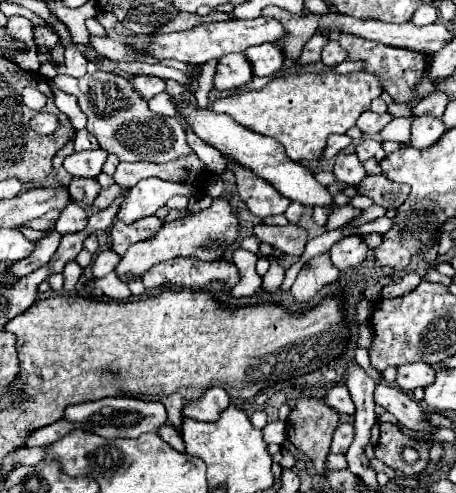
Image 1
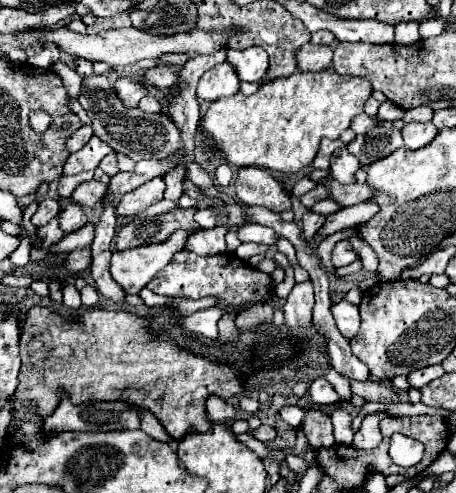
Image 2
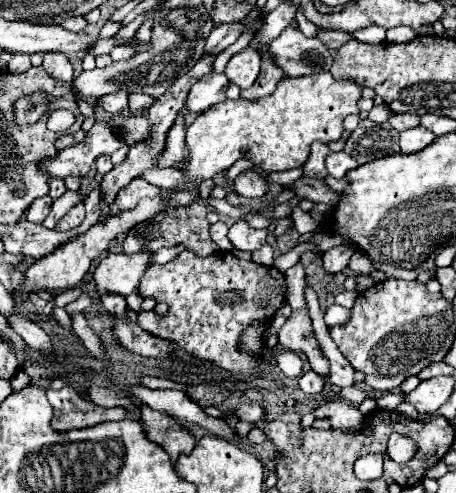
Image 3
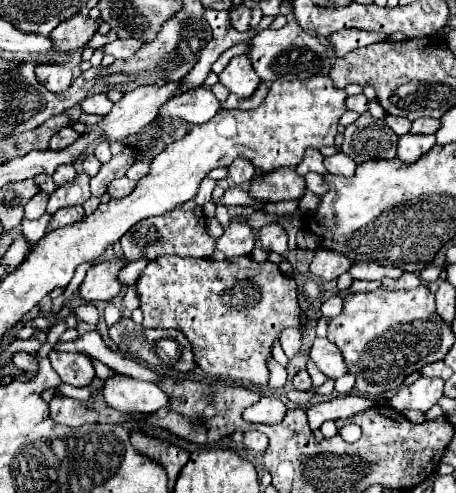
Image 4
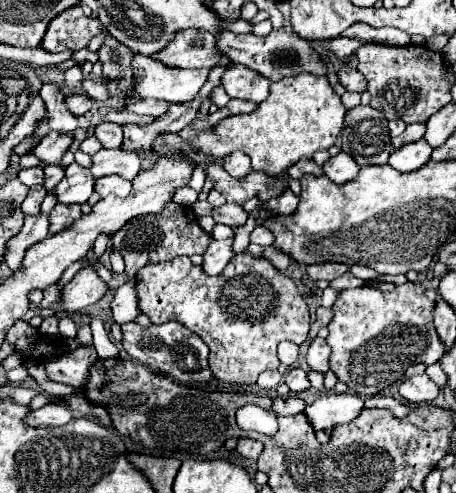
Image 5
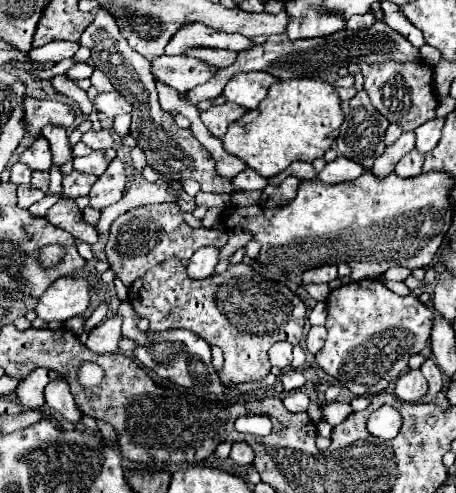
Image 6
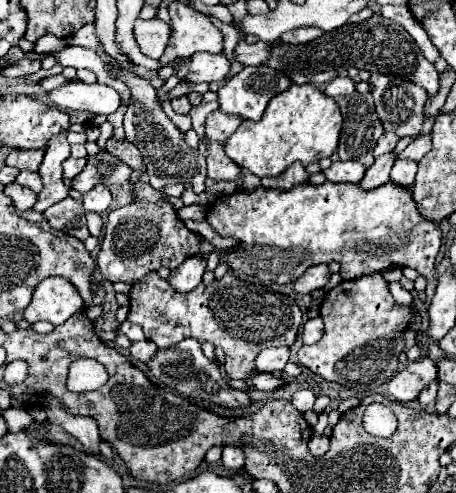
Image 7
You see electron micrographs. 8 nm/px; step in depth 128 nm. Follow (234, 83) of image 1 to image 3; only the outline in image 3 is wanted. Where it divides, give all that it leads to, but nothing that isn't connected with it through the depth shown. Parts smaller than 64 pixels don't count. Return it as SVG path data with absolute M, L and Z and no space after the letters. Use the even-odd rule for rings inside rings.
M210 72L206 76L202 76L190 90L188 94L188 102L186 108L190 112L206 112L208 108L212 108L214 104L222 102L226 98L226 88L230 86L230 80L224 74L216 74Z

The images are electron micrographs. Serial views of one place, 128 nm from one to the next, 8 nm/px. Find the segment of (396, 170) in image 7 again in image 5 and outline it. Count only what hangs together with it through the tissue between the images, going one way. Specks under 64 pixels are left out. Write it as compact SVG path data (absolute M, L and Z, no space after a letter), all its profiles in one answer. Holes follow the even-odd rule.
M418 140L418 142L410 142L394 150L390 154L388 164L400 172L412 172L424 166L430 160L430 154L432 154L432 146L426 140Z

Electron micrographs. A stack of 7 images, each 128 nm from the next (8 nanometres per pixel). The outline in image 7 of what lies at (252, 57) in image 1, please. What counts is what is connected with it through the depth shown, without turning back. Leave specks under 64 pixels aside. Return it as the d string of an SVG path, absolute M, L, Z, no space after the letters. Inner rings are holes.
M248 66L242 68L242 72L238 72L234 78L230 78L220 90L218 90L218 102L220 102L220 110L228 112L228 114L238 114L244 120L260 120L270 98L284 92L292 82L288 80L288 76L284 76L282 72L272 72L272 68L264 68L264 66Z

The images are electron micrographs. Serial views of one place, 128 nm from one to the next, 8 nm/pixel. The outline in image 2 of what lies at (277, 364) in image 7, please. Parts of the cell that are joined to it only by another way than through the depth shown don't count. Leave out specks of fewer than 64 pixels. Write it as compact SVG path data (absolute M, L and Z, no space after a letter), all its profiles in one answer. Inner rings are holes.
M302 282L292 288L284 304L284 320L288 328L306 328L312 320L314 306L314 286L312 282ZM332 366L326 370L324 378L328 378L328 382L330 382L332 386L336 386L338 396L340 396L344 402L350 402L350 400L352 400L352 386L350 386L350 382L344 380L344 376L336 376L336 370L334 370Z

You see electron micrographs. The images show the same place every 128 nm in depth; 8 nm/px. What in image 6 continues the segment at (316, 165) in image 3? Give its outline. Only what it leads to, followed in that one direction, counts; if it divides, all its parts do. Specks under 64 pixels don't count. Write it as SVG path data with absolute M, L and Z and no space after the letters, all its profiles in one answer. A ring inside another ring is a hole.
M292 162L284 172L280 172L278 176L274 176L274 178L270 180L270 184L276 186L276 184L280 184L284 178L288 178L288 176L312 180L312 178L316 178L316 170L314 170L314 166L308 164L308 162Z

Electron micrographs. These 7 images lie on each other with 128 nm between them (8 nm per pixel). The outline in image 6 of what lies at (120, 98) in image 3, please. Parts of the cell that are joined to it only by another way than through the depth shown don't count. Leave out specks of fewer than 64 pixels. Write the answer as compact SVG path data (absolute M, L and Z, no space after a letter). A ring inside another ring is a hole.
M26 98L24 110L26 110L26 128L32 134L40 134L40 128L44 124L60 124L68 128L74 122L74 108L66 102Z

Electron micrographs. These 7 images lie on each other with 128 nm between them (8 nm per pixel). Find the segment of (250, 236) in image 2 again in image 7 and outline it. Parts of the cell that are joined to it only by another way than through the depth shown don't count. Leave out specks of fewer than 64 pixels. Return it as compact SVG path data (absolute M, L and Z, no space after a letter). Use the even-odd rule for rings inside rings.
M190 256L180 264L180 268L172 270L168 282L178 290L178 292L190 292L202 282L202 274L206 272L206 260L200 256Z

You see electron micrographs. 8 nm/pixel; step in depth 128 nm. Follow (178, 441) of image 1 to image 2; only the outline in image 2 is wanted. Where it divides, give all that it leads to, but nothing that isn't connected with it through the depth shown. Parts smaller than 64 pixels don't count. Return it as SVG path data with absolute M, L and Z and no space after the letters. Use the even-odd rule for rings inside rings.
M144 410L144 420L142 420L142 430L148 434L148 436L152 436L154 440L160 440L160 442L168 442L168 444L172 444L174 440L168 436L168 432L166 432L166 428L156 420L156 416L152 414L152 412L148 412L148 410Z

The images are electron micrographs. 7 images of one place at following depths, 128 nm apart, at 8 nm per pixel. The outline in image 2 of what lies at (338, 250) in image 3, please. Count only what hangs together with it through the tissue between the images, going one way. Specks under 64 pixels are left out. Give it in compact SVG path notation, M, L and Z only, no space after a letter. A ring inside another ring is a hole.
M348 240L338 242L338 244L334 246L334 250L332 250L332 264L334 264L334 268L348 266L348 264L352 264L356 258L358 258L358 254L352 250L352 246L350 246Z

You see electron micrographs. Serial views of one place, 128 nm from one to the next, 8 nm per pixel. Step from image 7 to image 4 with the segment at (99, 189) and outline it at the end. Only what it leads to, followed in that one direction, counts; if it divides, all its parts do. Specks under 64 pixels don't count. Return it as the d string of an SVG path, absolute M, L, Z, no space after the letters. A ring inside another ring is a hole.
M124 176L124 178L114 180L114 182L108 186L108 194L110 194L112 198L124 198L124 196L128 196L134 188L136 188L136 182Z

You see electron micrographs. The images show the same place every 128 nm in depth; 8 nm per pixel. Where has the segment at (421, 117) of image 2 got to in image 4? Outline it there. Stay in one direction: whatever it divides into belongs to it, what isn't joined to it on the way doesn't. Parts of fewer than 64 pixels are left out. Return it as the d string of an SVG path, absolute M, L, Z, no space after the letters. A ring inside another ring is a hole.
M386 116L386 122L390 124L390 128L392 128L398 136L410 132L410 124L412 124L408 118L394 118L394 116Z

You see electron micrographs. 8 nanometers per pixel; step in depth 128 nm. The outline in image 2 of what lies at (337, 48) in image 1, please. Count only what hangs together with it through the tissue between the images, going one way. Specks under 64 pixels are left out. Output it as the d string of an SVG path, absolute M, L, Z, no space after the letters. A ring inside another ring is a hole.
M304 44L300 52L296 54L298 58L298 70L324 70L332 62L332 48L330 46L314 46L314 44Z

